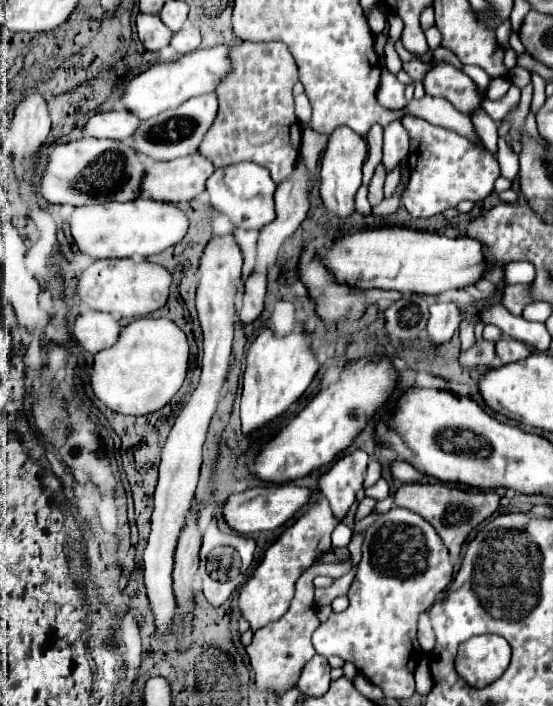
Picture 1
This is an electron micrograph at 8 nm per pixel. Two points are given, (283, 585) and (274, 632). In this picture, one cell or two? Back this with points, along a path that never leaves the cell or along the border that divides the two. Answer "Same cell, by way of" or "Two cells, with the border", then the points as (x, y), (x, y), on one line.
Two cells, with the border (254, 632), (270, 622), (279, 620), (288, 611), (295, 596), (296, 582), (306, 569), (318, 562)

